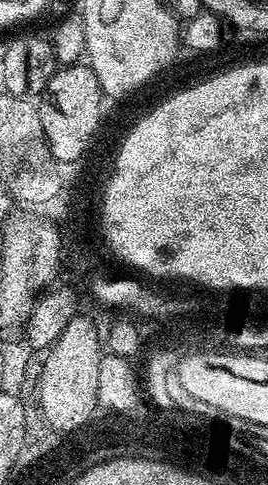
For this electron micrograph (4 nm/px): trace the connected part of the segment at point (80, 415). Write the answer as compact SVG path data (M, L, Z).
M76 314L67 322L59 338L44 353L45 365L41 377L35 380L42 390L41 406L59 428L74 428L89 422L90 409L96 408L99 390L99 362L103 355L103 336L97 333L97 324L82 314Z

